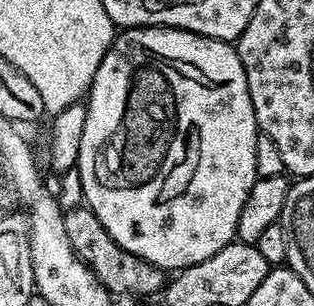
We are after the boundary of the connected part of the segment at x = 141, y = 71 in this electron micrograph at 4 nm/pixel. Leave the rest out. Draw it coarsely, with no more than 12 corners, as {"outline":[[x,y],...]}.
{"outline":[[122,30],[75,166],[127,253],[234,242],[259,132],[232,42]]}

